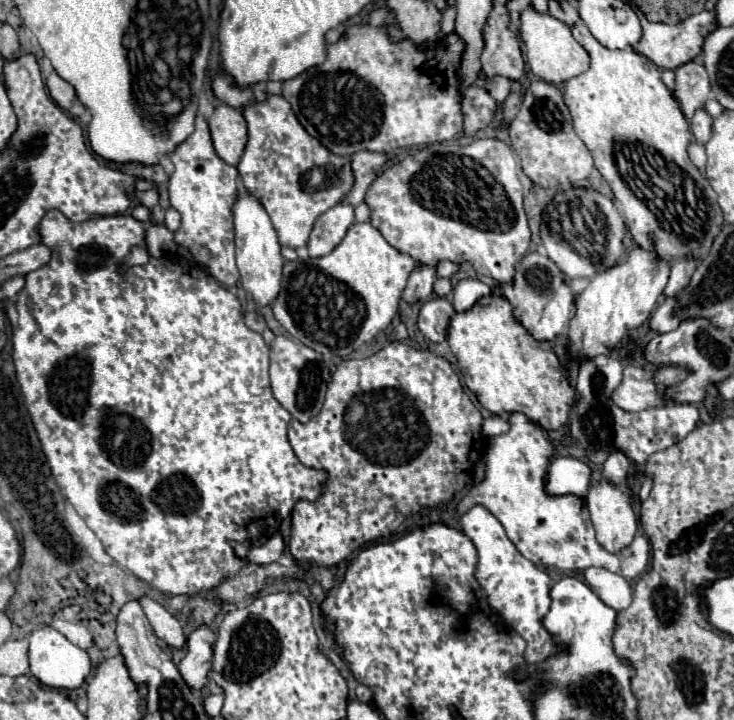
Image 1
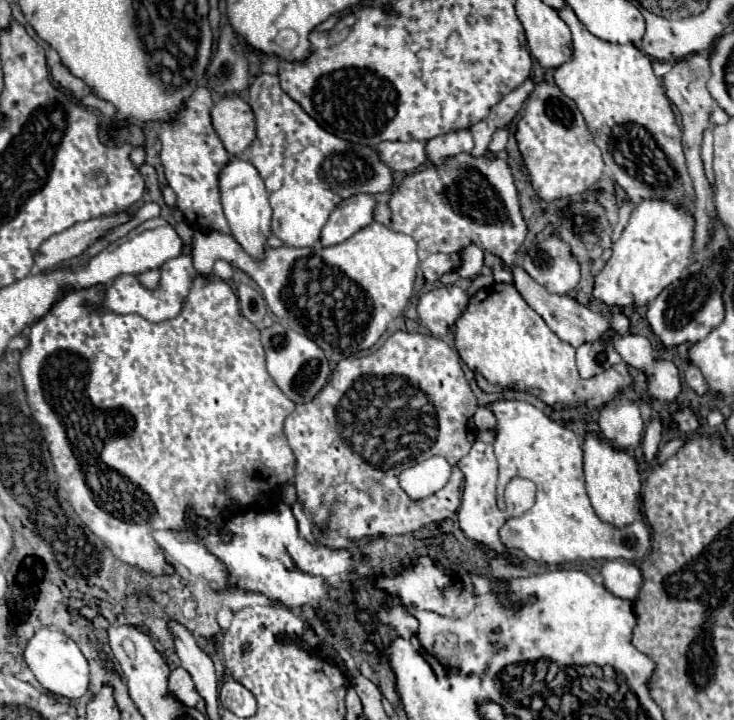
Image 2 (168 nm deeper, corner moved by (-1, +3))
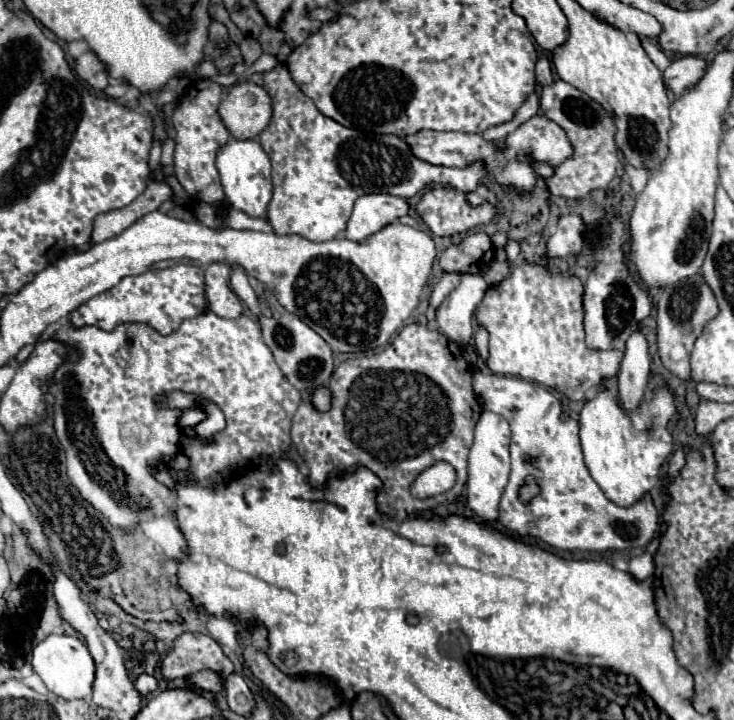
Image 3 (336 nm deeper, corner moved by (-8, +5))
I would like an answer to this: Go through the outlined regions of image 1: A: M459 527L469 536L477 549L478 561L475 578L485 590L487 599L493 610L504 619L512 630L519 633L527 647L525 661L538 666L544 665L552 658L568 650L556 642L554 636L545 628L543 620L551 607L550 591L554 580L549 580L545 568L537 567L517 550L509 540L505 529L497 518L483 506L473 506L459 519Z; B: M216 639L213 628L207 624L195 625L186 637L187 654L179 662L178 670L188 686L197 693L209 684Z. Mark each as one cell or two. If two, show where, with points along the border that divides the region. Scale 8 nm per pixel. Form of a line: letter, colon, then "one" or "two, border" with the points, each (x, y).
A: one
B: one

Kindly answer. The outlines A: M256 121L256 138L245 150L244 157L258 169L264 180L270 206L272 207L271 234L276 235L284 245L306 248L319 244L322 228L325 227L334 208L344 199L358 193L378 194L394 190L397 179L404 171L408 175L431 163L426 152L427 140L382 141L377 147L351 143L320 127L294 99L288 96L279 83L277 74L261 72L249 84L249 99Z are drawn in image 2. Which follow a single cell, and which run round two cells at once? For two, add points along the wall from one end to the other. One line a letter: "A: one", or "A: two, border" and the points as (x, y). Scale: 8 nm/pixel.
A: two, border (375, 147), (380, 158), (396, 174)

